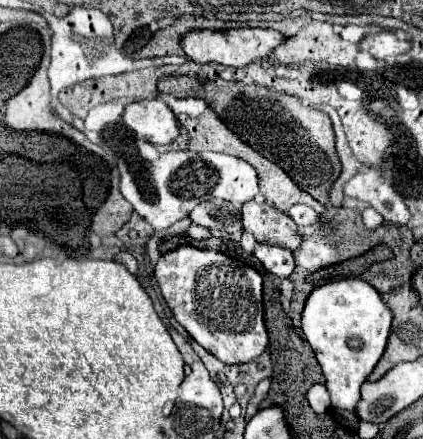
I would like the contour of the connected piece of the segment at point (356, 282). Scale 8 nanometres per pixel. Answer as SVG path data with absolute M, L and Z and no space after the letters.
M360 278L334 280L324 286L318 286L310 292L304 312L302 312L302 332L304 332L304 338L308 340L310 348L314 350L314 356L322 368L332 406L354 412L356 402L360 398L362 382L370 376L370 372L374 370L374 366L378 364L378 360L384 354L386 340L390 336L390 326L392 326L390 308L382 302L382 296L368 282L364 282Z

